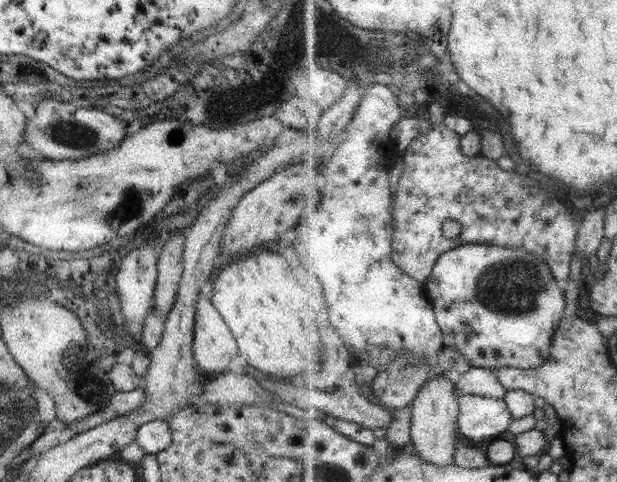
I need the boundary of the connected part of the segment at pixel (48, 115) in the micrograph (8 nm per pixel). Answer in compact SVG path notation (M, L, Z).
M42 100L34 116L27 118L23 142L38 150L38 154L43 154L46 159L81 159L116 148L124 136L126 124L108 112L76 108L58 100Z

